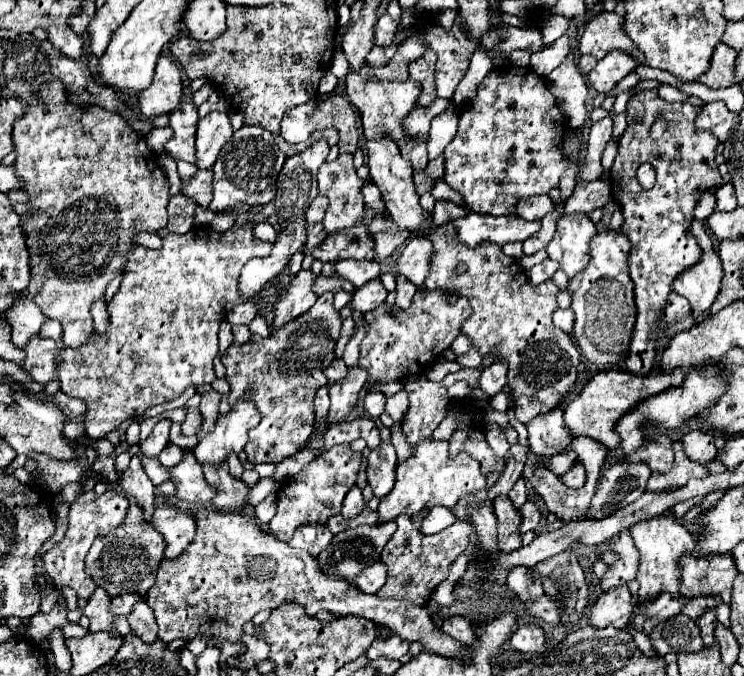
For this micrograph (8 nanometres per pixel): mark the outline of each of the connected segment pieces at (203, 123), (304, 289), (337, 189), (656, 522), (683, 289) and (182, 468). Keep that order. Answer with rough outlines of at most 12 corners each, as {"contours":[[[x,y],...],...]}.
{"contours":[[[215,110],[197,126],[197,168],[213,166],[233,128]],[[301,270],[275,308],[273,328],[305,314],[317,300],[317,274]],[[351,154],[319,168],[319,194],[331,200],[327,234],[365,220]],[[673,516],[637,522],[639,600],[679,598],[695,540]],[[705,224],[691,232],[703,260],[675,280],[677,294],[691,302],[695,320],[707,320],[719,294],[723,268]],[[185,452],[169,470],[177,500],[211,508],[213,490]]]}

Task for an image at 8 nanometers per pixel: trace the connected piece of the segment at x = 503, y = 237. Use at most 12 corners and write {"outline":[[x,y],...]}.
{"outline":[[479,216],[451,220],[457,240],[469,248],[523,242],[539,220]]}

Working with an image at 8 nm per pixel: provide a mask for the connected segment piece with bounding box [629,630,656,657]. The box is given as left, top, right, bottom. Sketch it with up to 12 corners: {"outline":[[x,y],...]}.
{"outline":[[637,630],[629,633],[636,646],[649,657],[656,655],[649,638]]}

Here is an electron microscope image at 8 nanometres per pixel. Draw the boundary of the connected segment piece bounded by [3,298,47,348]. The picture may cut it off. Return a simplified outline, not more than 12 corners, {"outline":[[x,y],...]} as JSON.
{"outline":[[17,298],[3,312],[11,342],[27,346],[47,320],[31,300]]}

